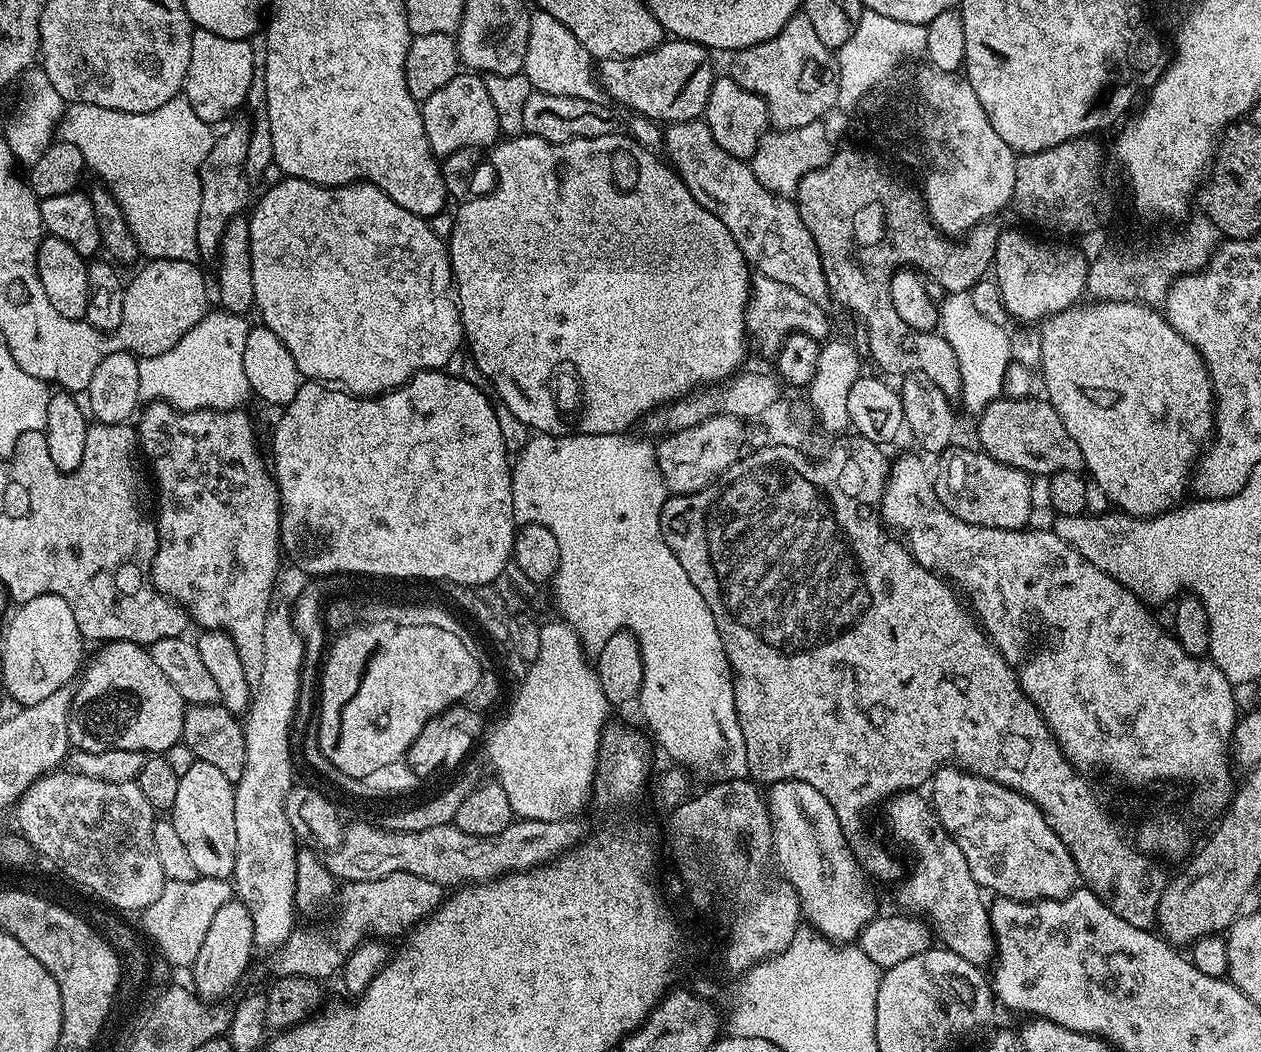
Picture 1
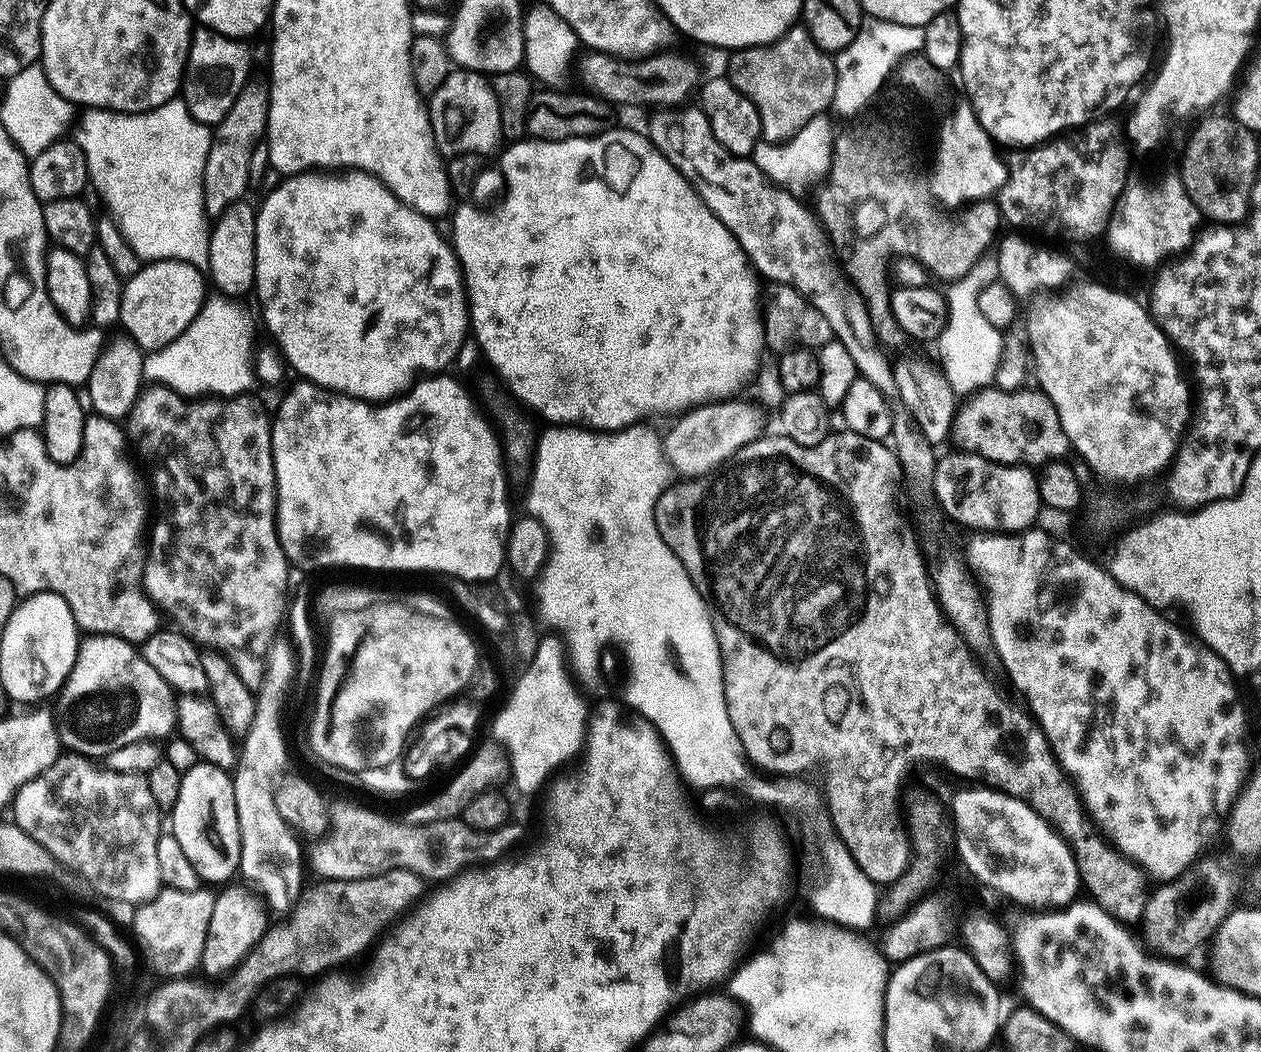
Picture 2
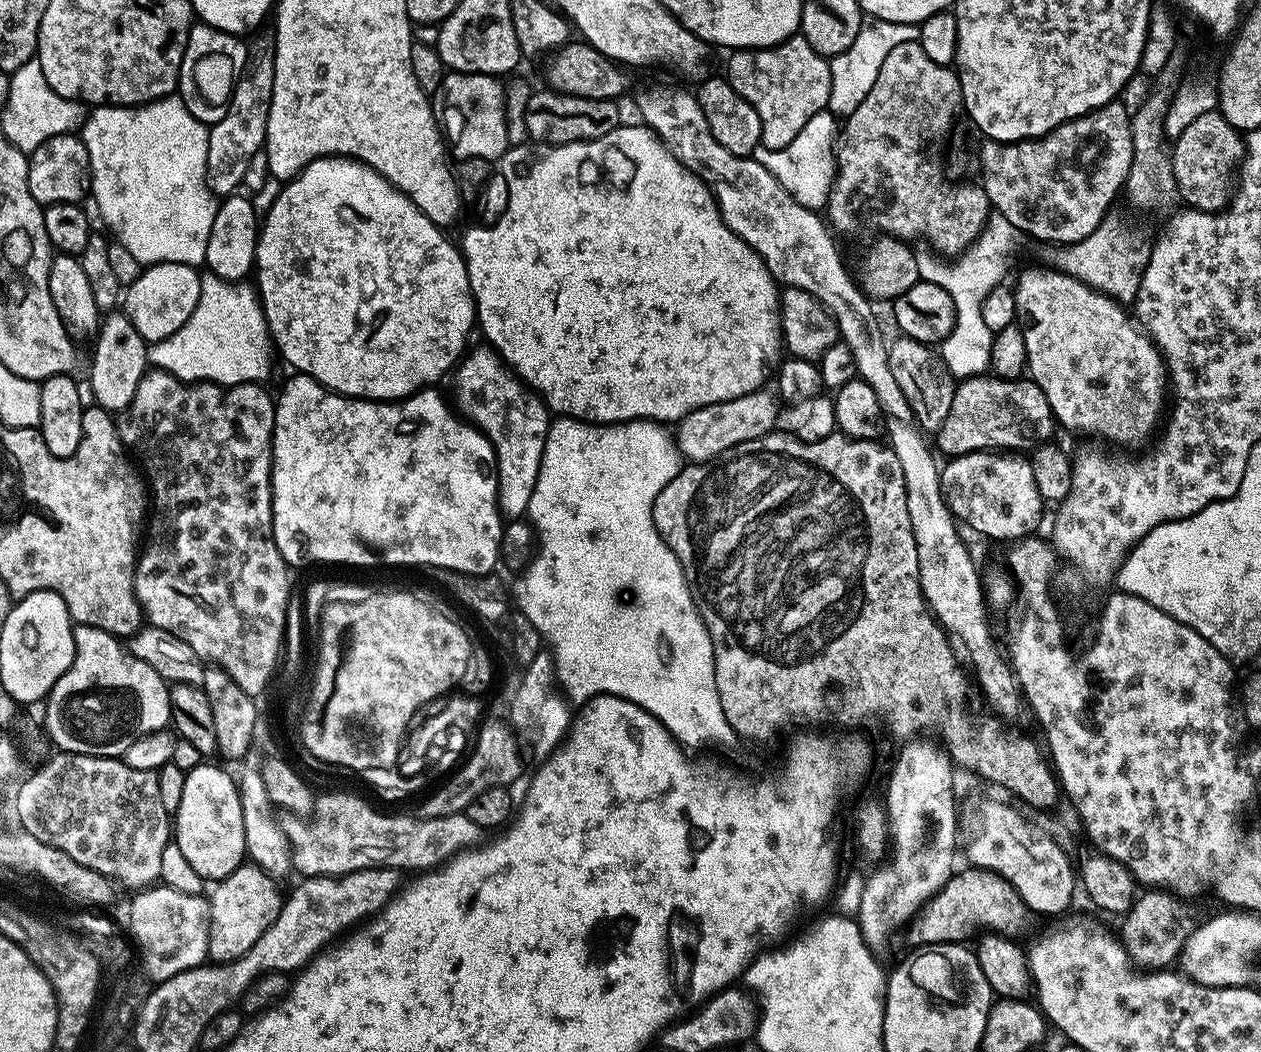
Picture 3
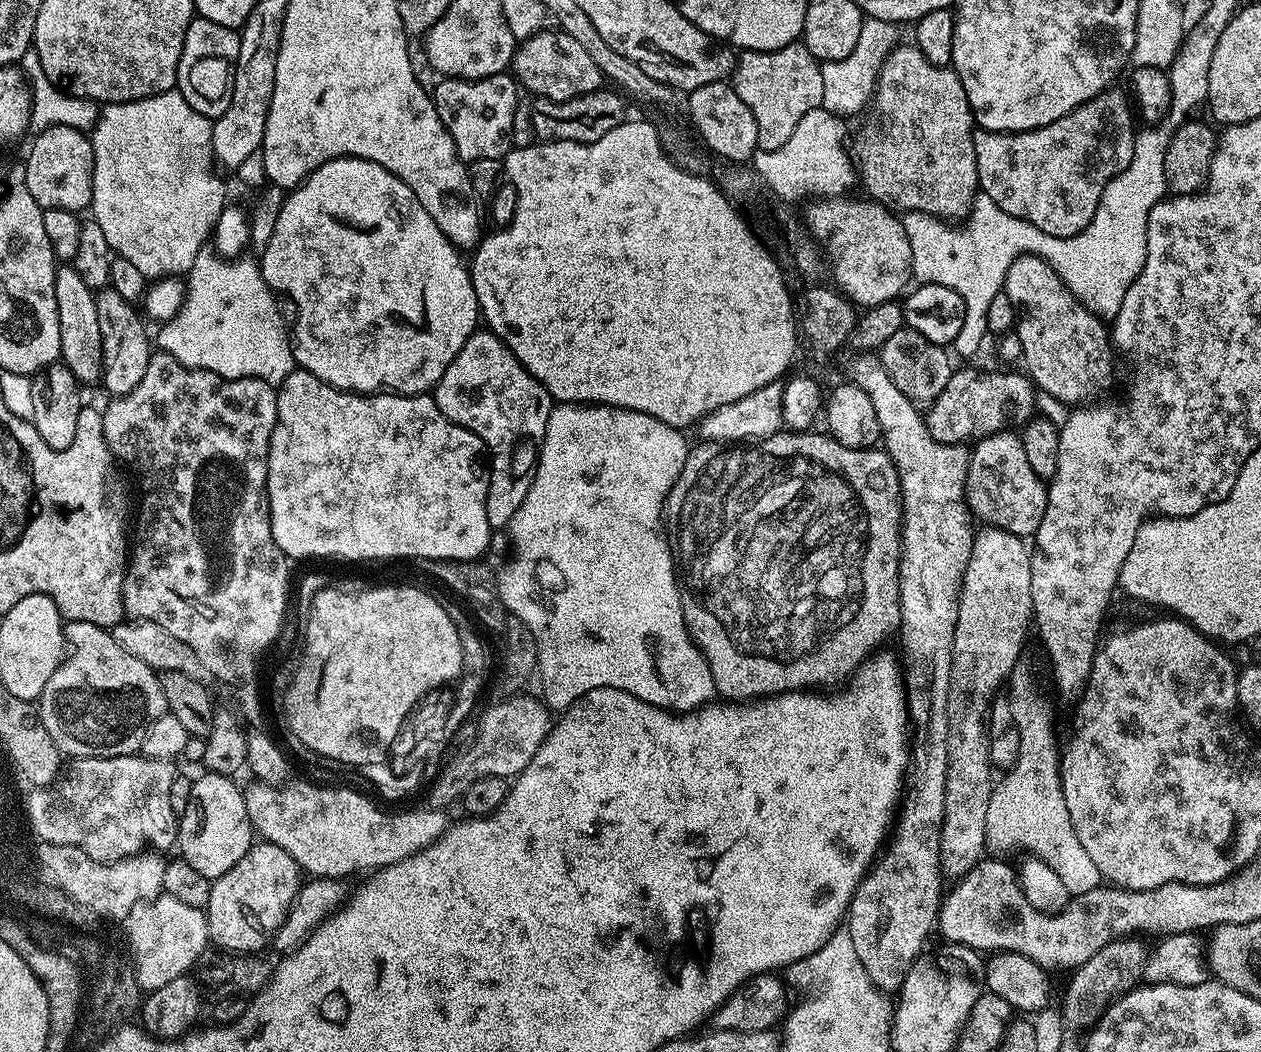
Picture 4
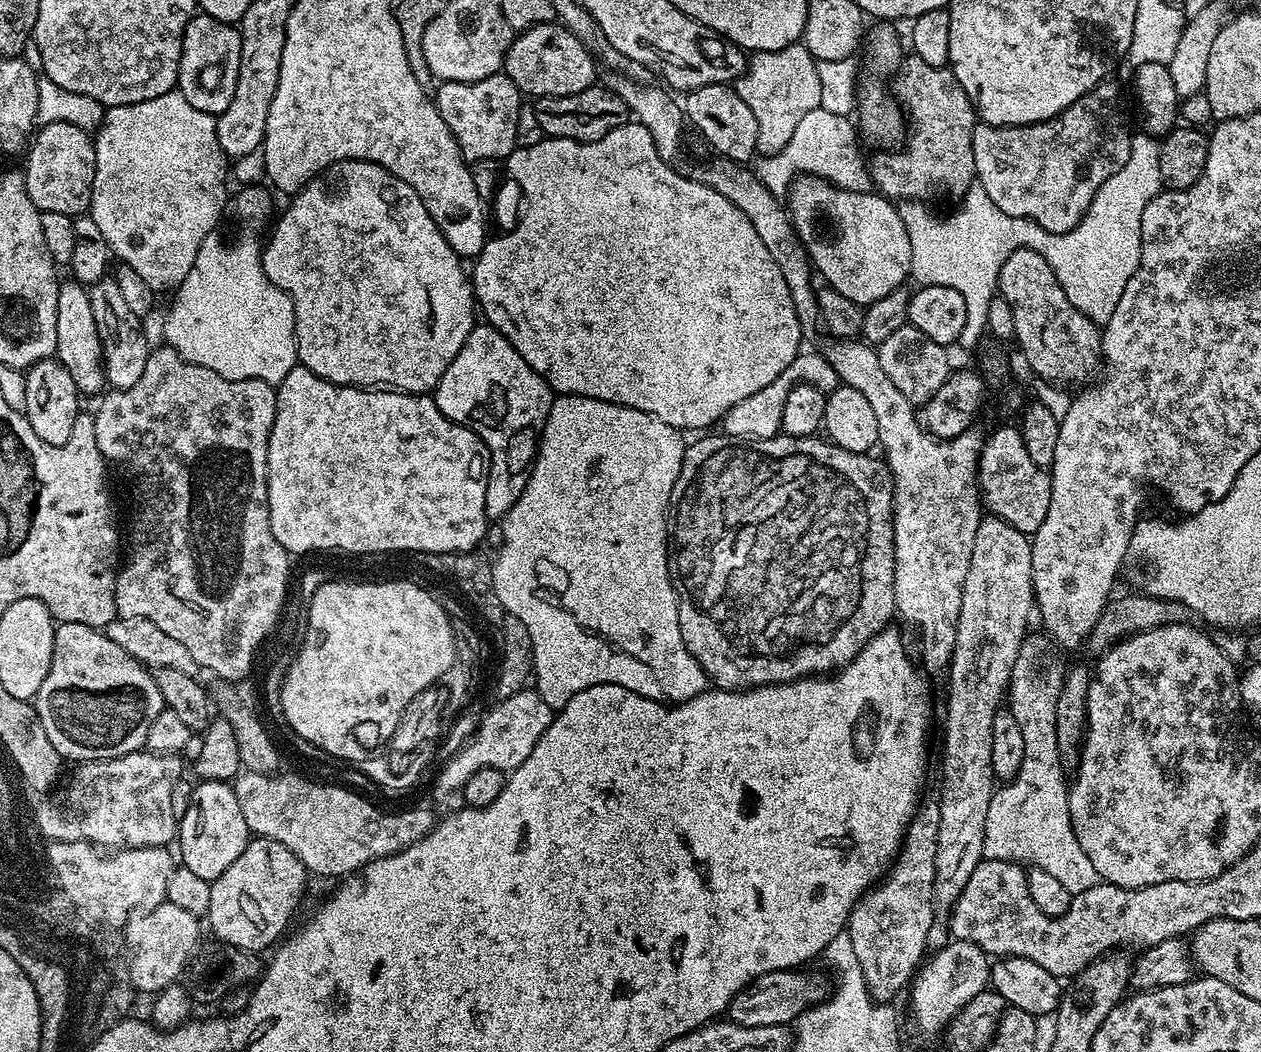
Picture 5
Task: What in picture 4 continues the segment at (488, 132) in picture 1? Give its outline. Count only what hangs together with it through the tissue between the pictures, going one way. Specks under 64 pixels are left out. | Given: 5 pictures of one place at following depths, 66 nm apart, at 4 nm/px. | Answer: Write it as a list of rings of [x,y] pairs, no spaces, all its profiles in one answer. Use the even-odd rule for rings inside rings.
[[[511,75],[487,76],[481,80],[444,78],[436,87],[434,99],[461,160],[471,162],[490,158],[503,161],[508,155],[513,147],[512,127],[518,99],[518,84]]]

